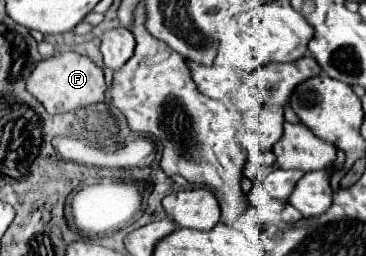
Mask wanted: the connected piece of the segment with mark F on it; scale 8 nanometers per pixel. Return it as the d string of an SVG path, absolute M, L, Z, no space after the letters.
M73 51L65 53L55 53L47 59L41 59L37 67L31 71L27 79L27 91L51 113L65 113L79 109L83 105L93 105L105 99L105 79L103 79L103 69L97 67L89 57L83 57Z

